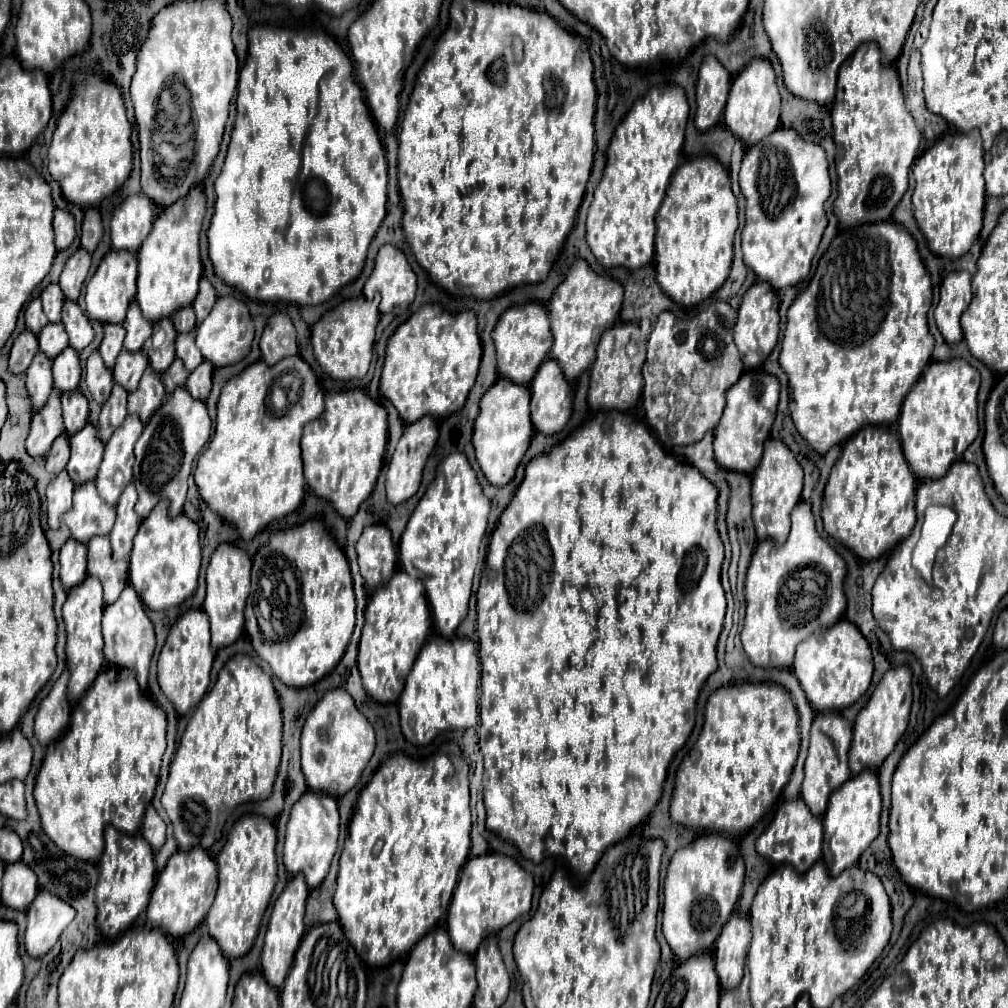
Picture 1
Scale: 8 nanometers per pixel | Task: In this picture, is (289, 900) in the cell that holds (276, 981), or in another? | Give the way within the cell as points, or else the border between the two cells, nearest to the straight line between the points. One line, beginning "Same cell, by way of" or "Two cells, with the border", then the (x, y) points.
Same cell, by way of (274, 978), (276, 965), (274, 933), (285, 903)

